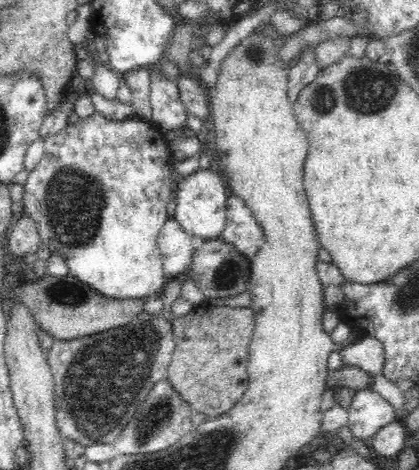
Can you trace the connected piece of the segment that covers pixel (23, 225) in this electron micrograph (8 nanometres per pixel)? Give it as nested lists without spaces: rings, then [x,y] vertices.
[[[26,212],[22,213],[16,220],[16,224],[7,232],[6,240],[9,254],[14,254],[23,260],[28,252],[36,252],[41,242],[37,222],[34,222]]]

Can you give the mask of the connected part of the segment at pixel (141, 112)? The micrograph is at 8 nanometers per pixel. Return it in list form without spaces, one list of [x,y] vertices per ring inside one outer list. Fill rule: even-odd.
[[[134,69],[123,75],[126,86],[130,88],[130,99],[133,116],[146,121],[152,119],[150,107],[150,71],[148,69]]]

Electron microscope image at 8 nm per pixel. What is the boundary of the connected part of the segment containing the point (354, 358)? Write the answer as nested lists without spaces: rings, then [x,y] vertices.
[[[363,336],[355,344],[341,349],[343,366],[356,366],[371,376],[382,375],[385,366],[383,345],[370,336]]]

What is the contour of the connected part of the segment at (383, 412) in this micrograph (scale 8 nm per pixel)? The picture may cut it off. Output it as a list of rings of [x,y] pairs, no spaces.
[[[363,389],[356,392],[352,405],[347,409],[347,426],[350,426],[354,438],[368,440],[385,425],[396,421],[396,410],[374,390]]]

